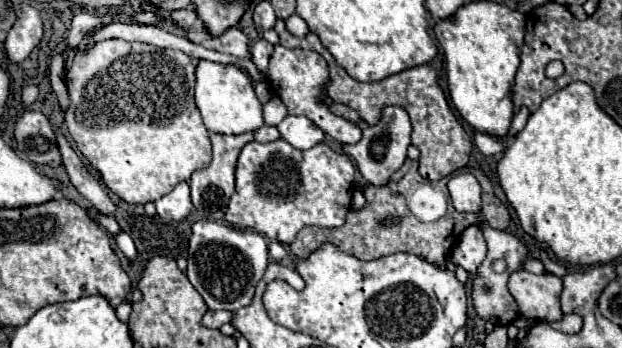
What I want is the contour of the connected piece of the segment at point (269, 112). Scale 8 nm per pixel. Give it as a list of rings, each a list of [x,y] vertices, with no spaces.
[[[272,97],[264,105],[264,123],[266,125],[278,125],[286,117],[286,105],[280,101],[280,97]]]

